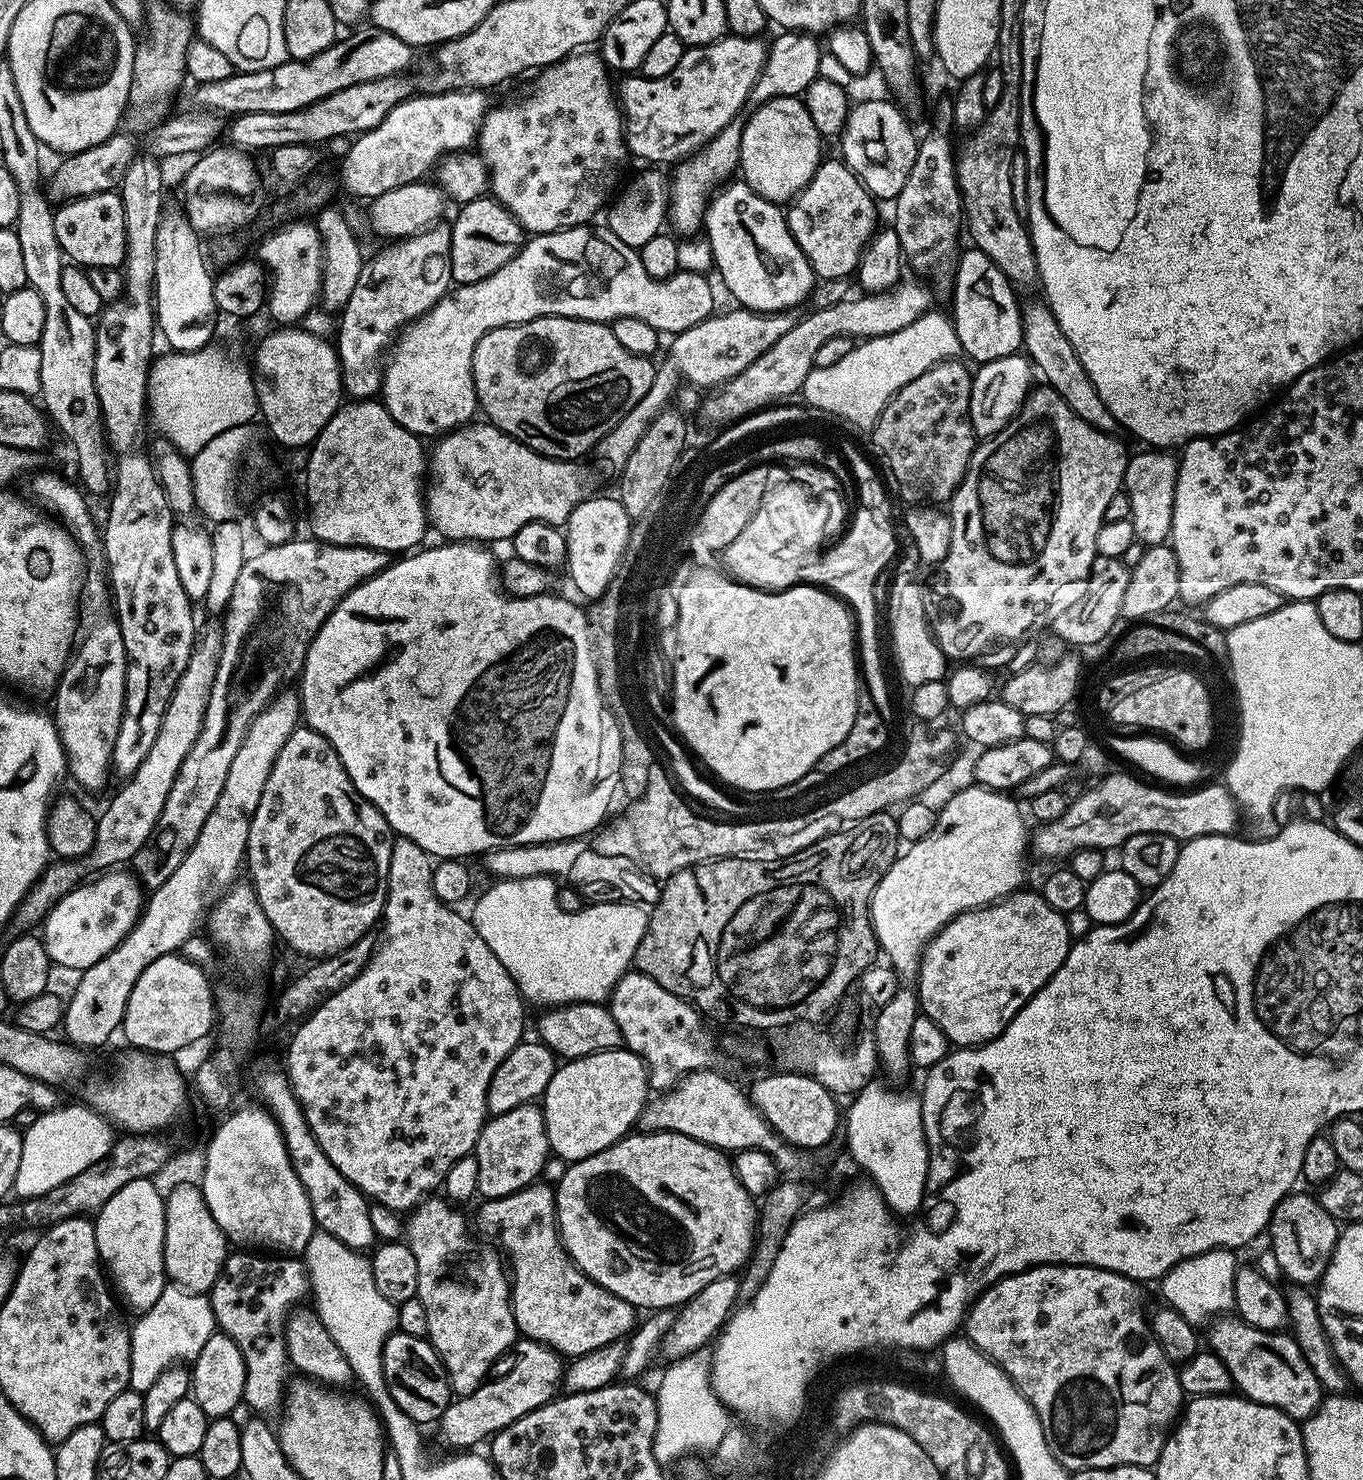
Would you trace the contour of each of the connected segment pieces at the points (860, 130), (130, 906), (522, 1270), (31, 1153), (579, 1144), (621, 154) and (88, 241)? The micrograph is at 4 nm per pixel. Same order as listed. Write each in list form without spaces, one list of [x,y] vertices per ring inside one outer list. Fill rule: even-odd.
[[[891,99],[864,100],[848,110],[846,126],[838,137],[839,155],[847,168],[877,201],[895,201],[914,164],[918,136],[912,133],[909,117]]]
[[[116,870],[111,874],[100,874],[92,881],[93,884],[81,882],[70,889],[42,921],[42,939],[46,954],[57,969],[83,970],[94,966],[94,962],[106,958],[110,950],[123,942],[124,936],[134,927],[140,913],[144,911],[146,892],[131,871]]]
[[[537,1182],[535,1184],[528,1184],[522,1190],[518,1190],[514,1194],[506,1194],[500,1200],[484,1200],[481,1203],[481,1208],[476,1212],[476,1220],[474,1216],[474,1224],[480,1227],[480,1232],[484,1236],[496,1236],[500,1235],[499,1247],[504,1247],[503,1255],[508,1255],[507,1263],[510,1265],[510,1299],[512,1301],[512,1313],[516,1319],[516,1327],[527,1339],[537,1340],[543,1344],[548,1344],[553,1348],[554,1351],[560,1353],[566,1358],[575,1358],[586,1354],[587,1352],[593,1352],[598,1350],[602,1346],[606,1346],[610,1342],[615,1340],[624,1340],[637,1327],[638,1316],[637,1309],[633,1308],[632,1305],[626,1303],[622,1298],[618,1298],[610,1290],[606,1290],[600,1284],[595,1284],[593,1280],[586,1275],[582,1269],[576,1267],[576,1263],[573,1260],[568,1259],[568,1251],[564,1248],[564,1245],[560,1243],[560,1230],[556,1223],[556,1193],[553,1185],[547,1182]]]
[[[66,1104],[39,1113],[34,1123],[23,1129],[22,1158],[18,1161],[18,1174],[12,1187],[20,1200],[41,1196],[54,1190],[54,1186],[62,1186],[62,1182],[70,1182],[74,1174],[82,1174],[82,1170],[106,1158],[112,1149],[114,1128],[109,1121],[91,1106]]]
[[[612,1048],[609,1052],[595,1052],[589,1056],[583,1056],[577,1060],[569,1060],[561,1063],[556,1069],[554,1078],[550,1078],[550,1086],[546,1086],[542,1097],[542,1107],[544,1110],[544,1121],[546,1122],[546,1138],[548,1139],[548,1147],[555,1155],[560,1156],[567,1162],[575,1162],[582,1158],[590,1158],[594,1154],[598,1154],[602,1150],[606,1150],[610,1146],[614,1146],[614,1142],[618,1142],[624,1136],[629,1135],[633,1131],[635,1124],[641,1123],[644,1108],[650,1099],[650,1073],[644,1057],[636,1052],[629,1052],[627,1048]]]
[[[577,50],[571,56],[566,56],[556,64],[549,64],[547,68],[539,73],[536,85],[532,88],[529,96],[521,98],[517,104],[508,104],[505,108],[489,107],[484,121],[480,127],[478,137],[478,151],[488,167],[488,183],[491,195],[503,204],[506,210],[520,223],[520,227],[528,234],[539,234],[542,232],[560,232],[564,228],[576,228],[580,224],[588,224],[596,216],[600,207],[607,205],[613,199],[617,191],[616,183],[624,172],[624,163],[630,160],[628,143],[624,141],[624,118],[620,111],[617,93],[614,91],[614,80],[610,77],[610,69],[604,63],[604,57],[592,50]]]
[[[119,191],[100,192],[89,196],[79,196],[61,203],[54,211],[54,234],[58,234],[58,246],[73,265],[85,270],[98,266],[120,268],[126,254],[126,214],[122,210]]]

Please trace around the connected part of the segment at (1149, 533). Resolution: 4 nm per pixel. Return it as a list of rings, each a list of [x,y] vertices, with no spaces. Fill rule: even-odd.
[[[1144,450],[1148,452],[1140,452],[1135,456],[1135,454],[1129,455],[1128,465],[1125,468],[1125,476],[1123,487],[1128,490],[1128,504],[1132,507],[1132,513],[1130,513],[1130,519],[1133,524],[1133,530],[1135,532],[1135,539],[1137,541],[1143,542],[1145,545],[1151,546],[1153,544],[1165,543],[1171,537],[1172,534],[1172,515],[1174,514],[1174,490],[1176,489],[1176,470],[1178,467],[1177,457],[1173,455],[1171,451],[1168,450]]]

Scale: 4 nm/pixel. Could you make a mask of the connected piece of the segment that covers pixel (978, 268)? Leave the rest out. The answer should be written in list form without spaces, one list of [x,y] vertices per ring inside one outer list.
[[[973,246],[968,250],[969,252],[961,251],[955,261],[954,283],[950,293],[951,322],[956,328],[963,355],[969,361],[976,360],[980,364],[1003,356],[1015,356],[1024,343],[1020,321],[1021,301],[1016,301],[1016,296],[1012,293],[1013,284],[986,253]]]

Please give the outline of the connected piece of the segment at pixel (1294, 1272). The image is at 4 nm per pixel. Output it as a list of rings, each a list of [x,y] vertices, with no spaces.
[[[1289,1194],[1280,1201],[1280,1205],[1272,1211],[1266,1232],[1267,1235],[1272,1235],[1270,1252],[1277,1258],[1279,1271],[1284,1276],[1288,1275],[1297,1285],[1312,1286],[1323,1277],[1324,1270],[1332,1259],[1332,1251],[1336,1249],[1338,1224],[1320,1205],[1315,1195],[1296,1195]]]

